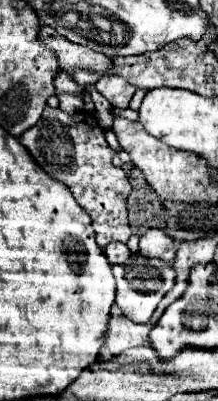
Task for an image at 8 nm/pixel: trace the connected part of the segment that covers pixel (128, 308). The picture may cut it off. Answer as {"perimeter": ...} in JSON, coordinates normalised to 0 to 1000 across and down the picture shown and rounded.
{"perimeter":[[[606,723],[606,733],[587,733],[578,748],[560,738],[541,763],[550,763],[550,773],[606,803],[642,803],[651,808],[651,803],[679,803],[697,778],[716,773],[716,758],[725,758],[716,743],[725,743],[716,728],[633,728],[633,723]]]}

